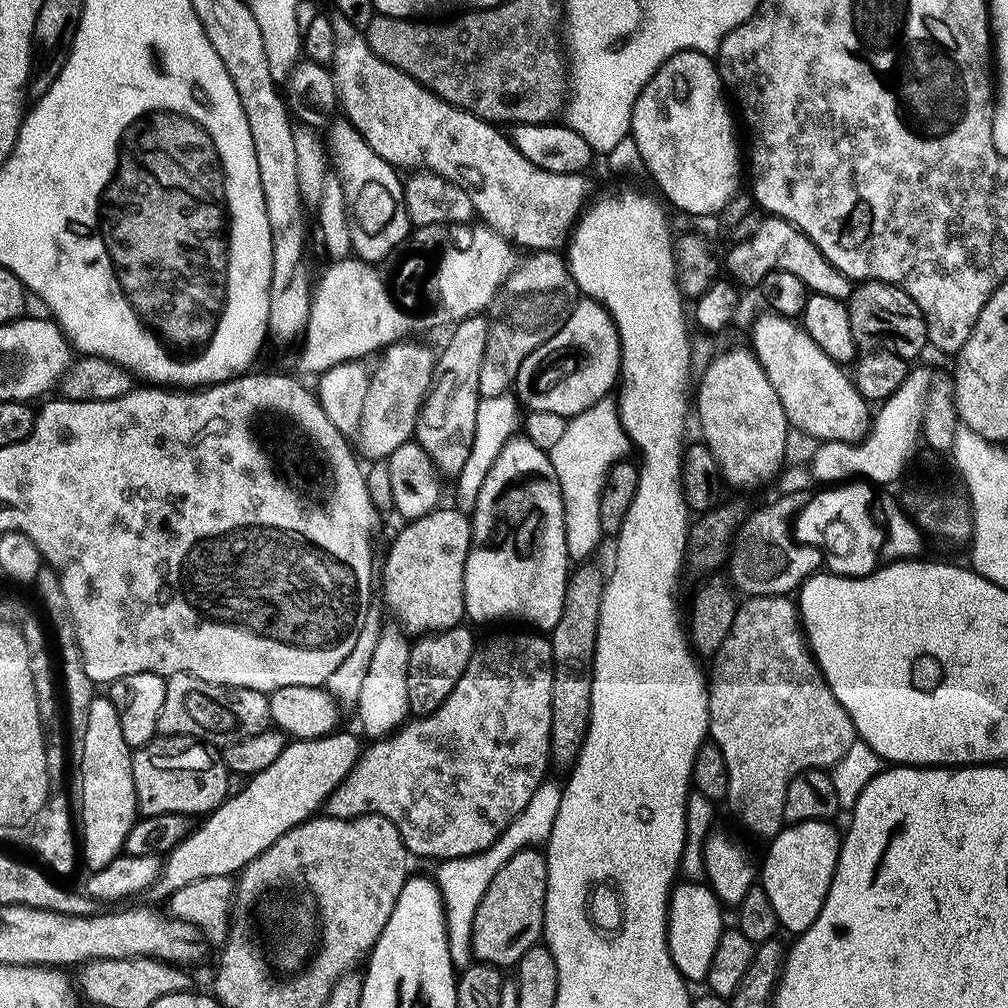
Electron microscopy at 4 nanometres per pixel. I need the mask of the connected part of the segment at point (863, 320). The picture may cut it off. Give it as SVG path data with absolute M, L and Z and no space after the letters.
M881 280L857 283L846 303L857 349L898 354L912 362L924 347L929 347L928 323L918 302L914 302L914 298L910 298L910 294L906 294L906 290L897 284L887 284Z

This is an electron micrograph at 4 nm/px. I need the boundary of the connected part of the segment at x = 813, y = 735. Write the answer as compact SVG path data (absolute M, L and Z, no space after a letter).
M749 596L737 607L734 614L734 626L730 626L730 634L726 634L726 642L722 642L716 655L711 657L712 676L707 677L708 686L708 730L711 743L719 746L722 750L722 758L726 758L726 770L730 774L730 786L728 787L727 807L732 807L732 812L753 832L756 836L761 836L764 842L771 841L773 836L780 833L785 827L784 803L786 802L786 790L790 786L792 779L807 768L831 769L833 764L850 750L850 746L858 738L856 727L850 718L850 714L834 698L830 686L825 682L820 665L816 663L816 657L812 655L807 639L802 631L802 621L800 609L795 599L788 596Z

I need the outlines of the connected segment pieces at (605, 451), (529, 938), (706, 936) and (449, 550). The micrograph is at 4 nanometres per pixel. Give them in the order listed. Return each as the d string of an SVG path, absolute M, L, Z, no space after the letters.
M612 398L599 400L594 406L582 410L569 423L558 449L560 489L564 499L566 518L566 546L573 561L584 562L600 544L602 533L598 522L598 502L604 479L612 465L619 464L629 455L630 441L620 421L617 401Z
M539 847L522 849L498 870L474 912L470 942L472 955L479 963L508 970L520 963L526 950L541 943L547 885L548 857Z
M677 883L668 897L668 949L674 966L685 981L704 982L708 978L710 958L714 958L714 950L718 947L718 938L726 930L725 909L707 883L683 883Z
M437 506L422 517L409 519L392 540L384 560L383 603L396 615L395 623L405 633L445 632L465 619L464 571L472 545L469 514L453 506Z

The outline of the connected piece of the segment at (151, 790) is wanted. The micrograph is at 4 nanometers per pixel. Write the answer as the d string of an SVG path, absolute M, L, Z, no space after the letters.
M161 736L135 749L132 773L136 806L140 816L182 814L200 818L228 799L229 771L223 759L209 745L190 736Z

